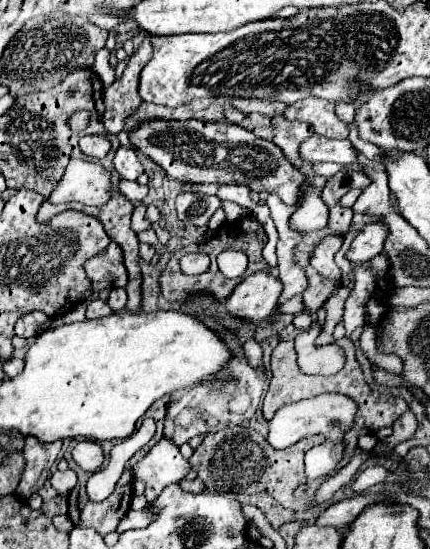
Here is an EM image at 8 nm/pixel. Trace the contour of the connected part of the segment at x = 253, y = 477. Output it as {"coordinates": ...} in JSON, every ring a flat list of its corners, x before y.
{"coordinates":[[229,427,219,433,211,433,203,439,203,443,193,453,191,467,197,477,205,483,207,493,225,493,225,495,253,495,253,493,269,493,279,505,295,511,303,511,305,499,297,499,293,493,299,485,309,485,309,499,315,489,323,483,323,479,309,481,303,471,303,455,313,445,321,443,321,435,309,435,297,441,295,445,275,451,267,445,267,441,245,427]]}

